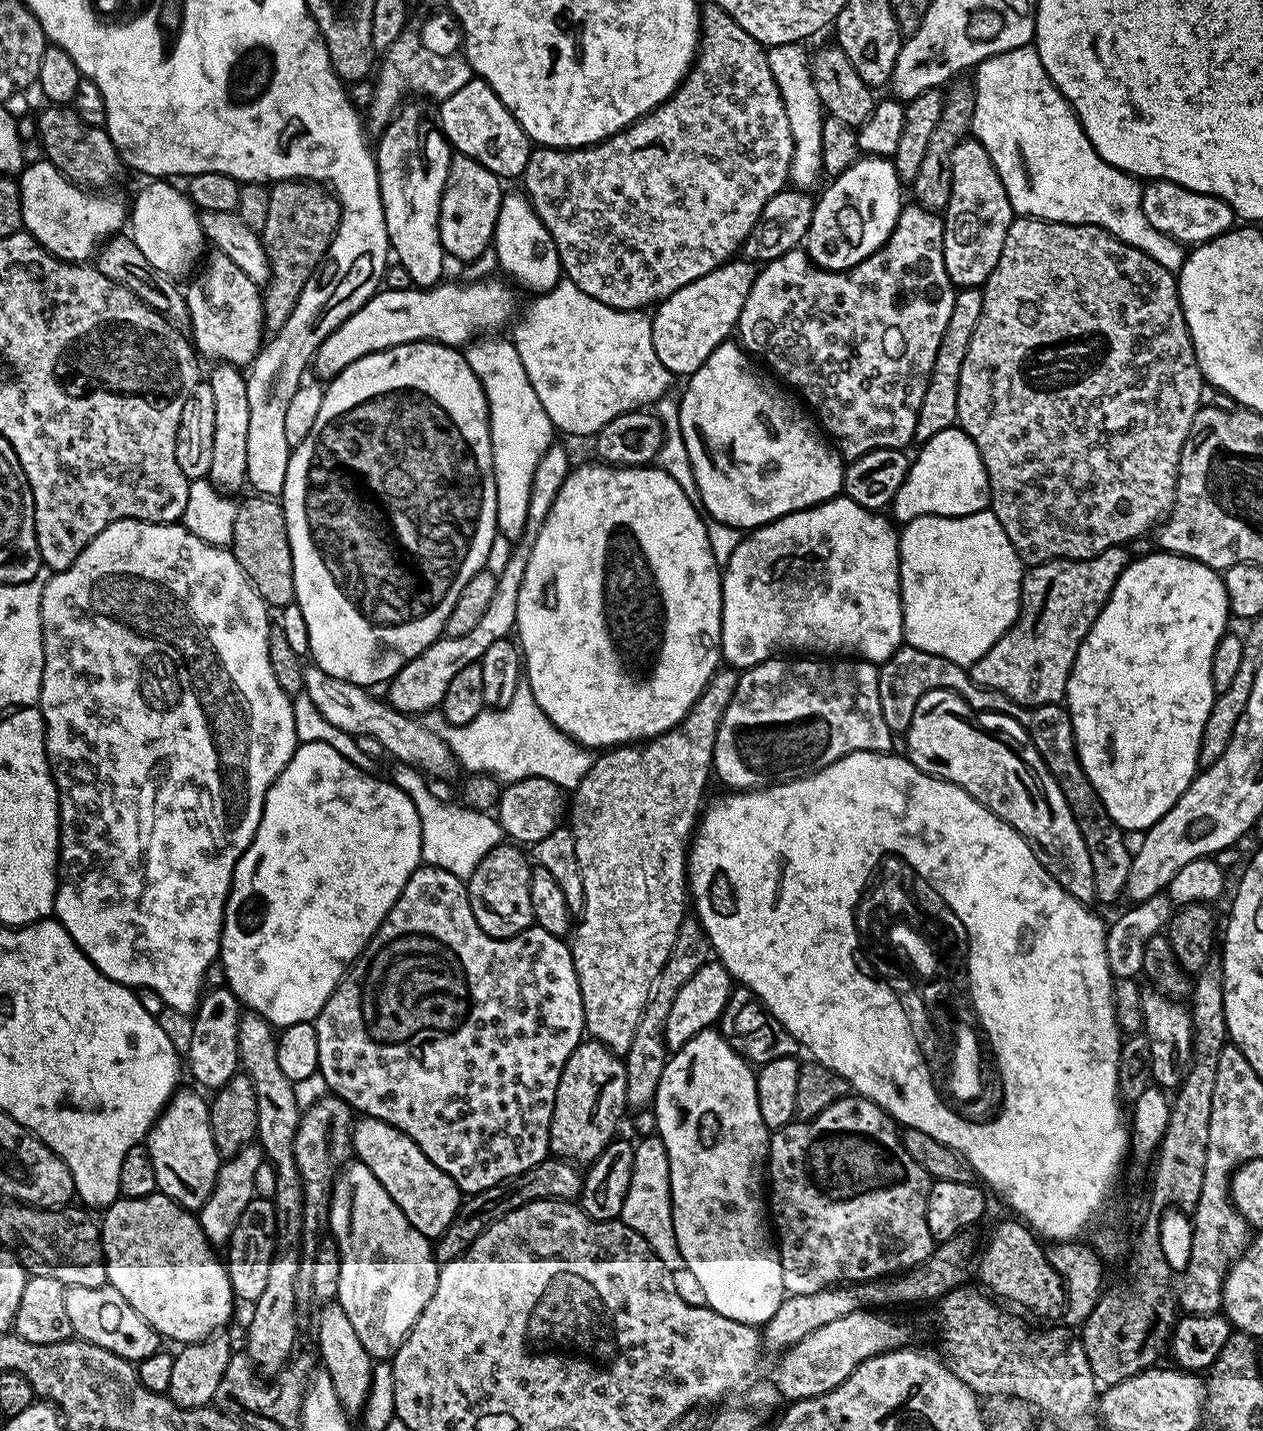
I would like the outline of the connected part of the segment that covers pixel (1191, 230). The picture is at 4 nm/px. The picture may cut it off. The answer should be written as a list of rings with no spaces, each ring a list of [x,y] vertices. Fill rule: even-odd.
[[[1149,180],[1143,185],[1142,214],[1146,214],[1146,222],[1150,222],[1154,230],[1185,246],[1205,244],[1215,236],[1221,236],[1234,224],[1232,207],[1224,200],[1186,190],[1169,180]]]

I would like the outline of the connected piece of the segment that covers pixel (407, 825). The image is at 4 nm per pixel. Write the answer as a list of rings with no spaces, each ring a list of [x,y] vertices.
[[[322,742],[300,744],[290,762],[276,775],[276,780],[268,787],[264,799],[262,818],[250,846],[242,854],[232,875],[232,888],[228,901],[224,903],[224,927],[220,930],[219,963],[224,965],[226,986],[234,993],[245,1009],[257,1012],[277,1029],[289,1028],[291,1024],[306,1024],[315,1021],[316,1016],[326,1006],[330,994],[340,985],[340,980],[349,967],[368,945],[386,914],[394,906],[398,894],[406,886],[410,874],[421,867],[420,859],[420,819],[414,802],[396,784],[387,779],[375,780],[368,772],[363,772],[356,764],[347,760],[345,753],[334,746]]]

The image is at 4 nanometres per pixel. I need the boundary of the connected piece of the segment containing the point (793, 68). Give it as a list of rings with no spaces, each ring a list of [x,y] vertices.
[[[803,43],[774,45],[767,49],[767,54],[772,77],[782,94],[782,106],[786,106],[786,118],[788,119],[790,134],[794,142],[794,154],[790,162],[788,179],[797,189],[812,190],[812,187],[819,182],[820,178],[822,179],[824,171],[822,160],[822,128],[825,118],[816,117],[816,108],[820,105],[820,99],[818,98],[818,90],[814,86],[814,78],[812,77],[810,52],[809,49],[806,50],[804,47]]]

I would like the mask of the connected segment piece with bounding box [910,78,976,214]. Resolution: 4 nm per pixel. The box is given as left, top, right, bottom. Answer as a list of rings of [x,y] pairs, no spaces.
[[[956,78],[947,85],[944,92],[944,109],[938,117],[938,126],[930,134],[930,143],[926,146],[926,155],[922,157],[922,167],[918,170],[918,178],[910,185],[910,192],[913,192],[915,203],[922,205],[927,212],[943,213],[950,202],[950,186],[952,185],[952,163],[950,158],[954,155],[954,146],[962,142],[971,133],[972,119],[974,118],[974,106],[976,105],[976,89],[971,83],[968,84],[964,78]]]

